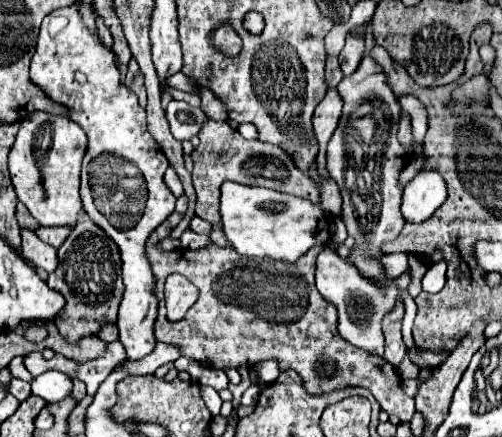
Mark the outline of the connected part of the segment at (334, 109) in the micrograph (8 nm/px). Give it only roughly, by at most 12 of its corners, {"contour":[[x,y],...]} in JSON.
{"contour":[[329,88],[312,117],[319,144],[318,172],[326,169],[327,144],[338,125],[342,97]]}

